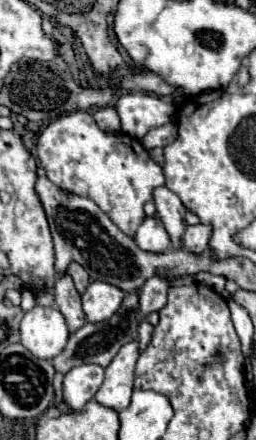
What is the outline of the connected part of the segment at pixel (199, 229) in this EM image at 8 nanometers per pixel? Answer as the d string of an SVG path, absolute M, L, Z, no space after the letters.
M195 225L187 227L183 233L183 249L189 253L205 253L211 237L211 227L209 225Z

